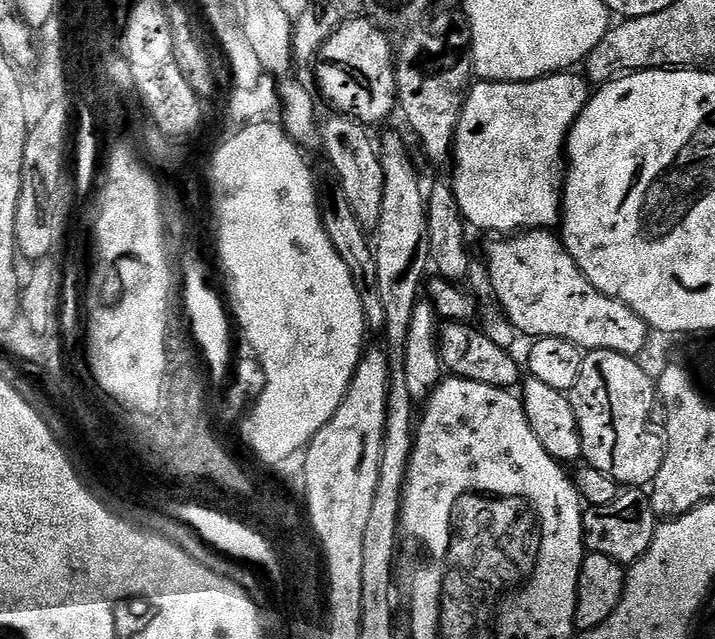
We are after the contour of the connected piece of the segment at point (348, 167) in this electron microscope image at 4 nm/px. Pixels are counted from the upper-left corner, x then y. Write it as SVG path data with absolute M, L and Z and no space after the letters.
M332 114L322 124L322 149L328 155L336 176L340 179L339 191L350 202L350 208L365 230L375 229L382 214L382 198L384 197L384 171L380 165L380 154L377 141L367 127L359 120L343 114Z

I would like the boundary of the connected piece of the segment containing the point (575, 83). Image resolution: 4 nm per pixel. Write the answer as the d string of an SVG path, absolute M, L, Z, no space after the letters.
M571 71L553 72L551 76L543 76L537 80L523 80L522 82L506 82L505 80L480 80L473 83L468 90L468 97L464 103L464 109L460 115L460 124L456 128L454 141L454 164L456 169L452 172L450 183L452 192L460 207L465 221L484 232L496 232L492 234L519 234L525 230L552 230L561 223L562 205L564 202L564 181L566 179L566 145L568 135L574 126L574 122L582 114L582 110L588 104L590 84L583 75L577 76Z

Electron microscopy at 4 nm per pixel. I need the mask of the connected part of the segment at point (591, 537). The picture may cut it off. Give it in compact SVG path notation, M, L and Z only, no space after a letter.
M624 490L614 498L614 502L606 502L606 506L589 507L584 514L584 547L588 552L606 554L606 558L614 558L622 566L631 566L641 560L650 546L658 527L656 511L652 509L649 493L644 490Z

